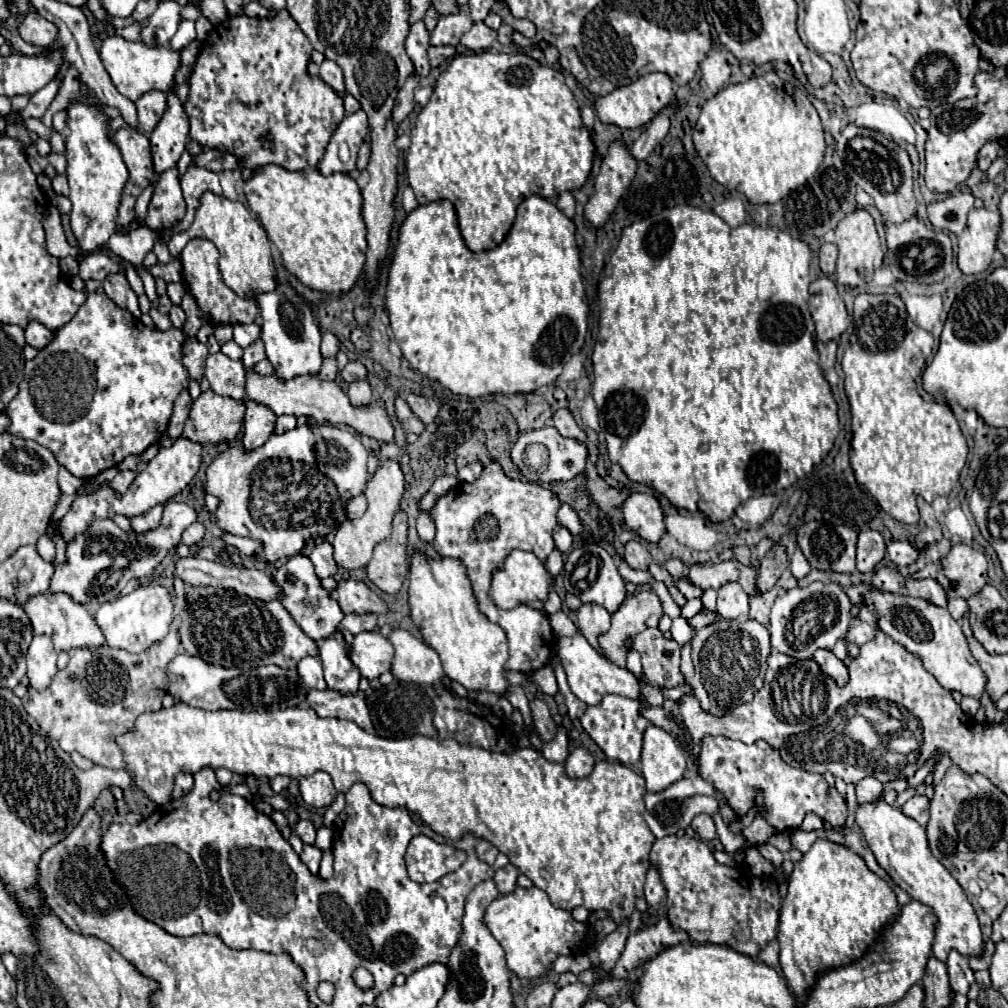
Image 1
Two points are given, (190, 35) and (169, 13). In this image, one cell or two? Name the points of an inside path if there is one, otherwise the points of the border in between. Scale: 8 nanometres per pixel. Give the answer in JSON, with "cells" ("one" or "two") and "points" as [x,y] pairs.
{"cells":"two","points":[[169,44],[170,39],[173,39],[175,37],[175,34],[177,33],[179,26],[181,26],[181,22],[183,20]]}

